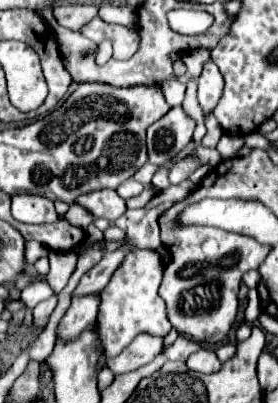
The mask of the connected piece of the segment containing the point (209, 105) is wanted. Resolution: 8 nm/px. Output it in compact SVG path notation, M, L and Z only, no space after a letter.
M209 60L203 66L203 72L197 82L199 82L199 104L203 112L213 112L223 94L223 76L219 68Z

